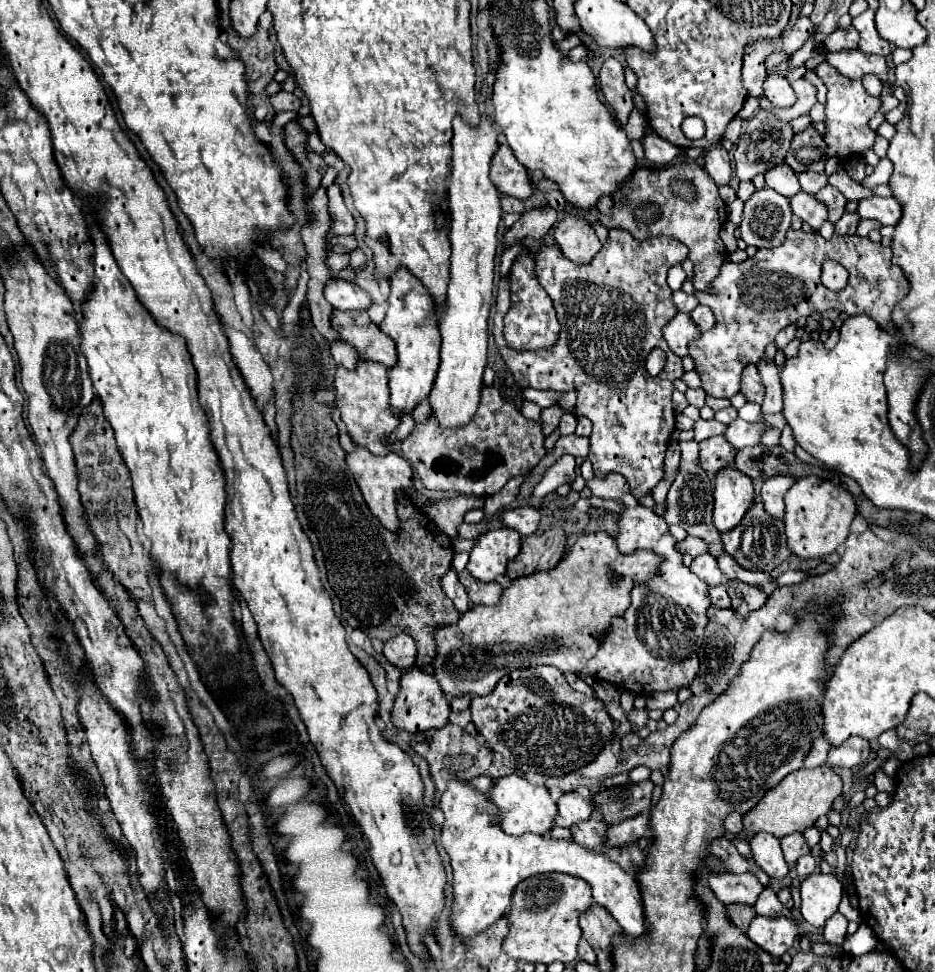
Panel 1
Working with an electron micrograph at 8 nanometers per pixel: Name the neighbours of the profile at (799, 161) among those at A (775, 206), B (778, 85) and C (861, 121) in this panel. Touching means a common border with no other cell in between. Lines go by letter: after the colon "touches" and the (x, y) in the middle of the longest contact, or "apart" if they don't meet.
A: apart
B: apart
C: touches (826, 145)

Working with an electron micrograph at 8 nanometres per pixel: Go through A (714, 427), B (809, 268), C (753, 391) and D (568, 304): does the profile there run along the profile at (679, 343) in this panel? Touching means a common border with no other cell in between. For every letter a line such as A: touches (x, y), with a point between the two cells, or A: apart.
A: apart
B: touches (690, 342)
C: apart
D: touches (666, 340)

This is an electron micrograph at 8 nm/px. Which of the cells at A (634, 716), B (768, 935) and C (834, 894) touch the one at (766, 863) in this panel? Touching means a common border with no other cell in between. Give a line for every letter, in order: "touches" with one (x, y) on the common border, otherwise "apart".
A: apart
B: apart
C: apart

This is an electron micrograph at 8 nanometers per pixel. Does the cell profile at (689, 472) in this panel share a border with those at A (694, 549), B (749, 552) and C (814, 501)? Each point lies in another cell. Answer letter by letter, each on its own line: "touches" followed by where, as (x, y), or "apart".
A: touches (702, 539)
B: touches (721, 542)
C: apart

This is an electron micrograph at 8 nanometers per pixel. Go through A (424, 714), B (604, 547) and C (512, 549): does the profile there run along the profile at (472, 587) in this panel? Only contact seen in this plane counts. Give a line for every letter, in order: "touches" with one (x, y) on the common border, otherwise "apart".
A: apart
B: touches (490, 604)
C: touches (476, 578)

